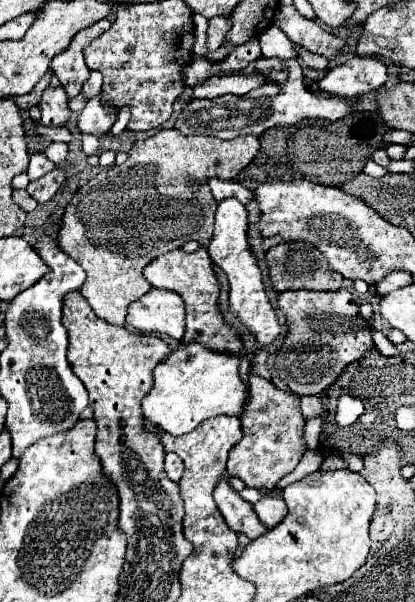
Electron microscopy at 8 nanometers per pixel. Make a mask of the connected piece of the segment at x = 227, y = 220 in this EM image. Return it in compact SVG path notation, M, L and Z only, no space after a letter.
M230 197L224 199L218 205L216 211L216 223L214 223L214 235L212 241L208 245L208 253L210 259L226 273L228 283L230 283L230 293L228 293L228 309L230 313L240 319L240 323L248 329L250 335L254 335L254 339L260 345L270 345L278 333L280 333L280 325L276 319L276 313L264 293L264 283L262 283L262 273L256 265L254 255L248 251L248 241L246 241L246 229L248 229L248 211L246 207Z

